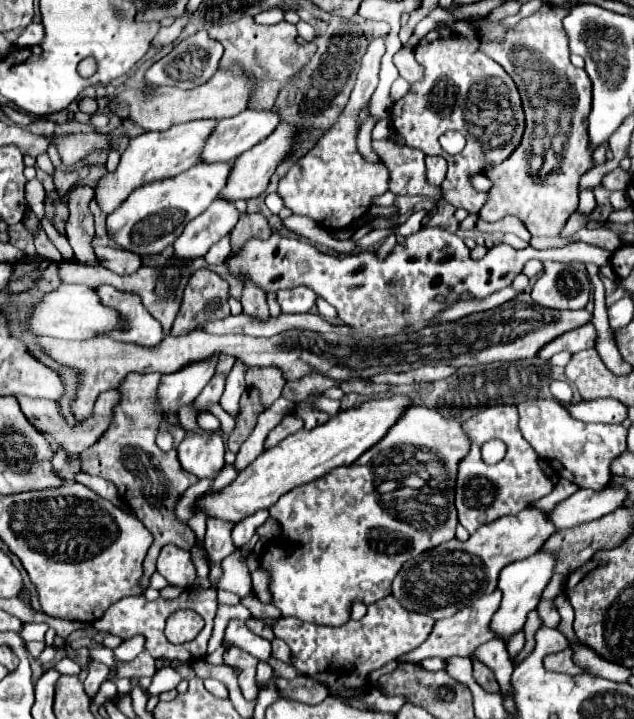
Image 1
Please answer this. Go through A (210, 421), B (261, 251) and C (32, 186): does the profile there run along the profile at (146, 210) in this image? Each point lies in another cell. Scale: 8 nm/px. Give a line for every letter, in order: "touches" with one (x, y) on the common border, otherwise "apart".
A: apart
B: apart
C: apart

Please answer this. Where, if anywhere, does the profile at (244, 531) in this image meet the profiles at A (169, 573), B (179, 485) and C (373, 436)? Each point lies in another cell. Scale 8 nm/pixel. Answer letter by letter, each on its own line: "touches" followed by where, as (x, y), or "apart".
A: apart
B: apart
C: touches (252, 514)

